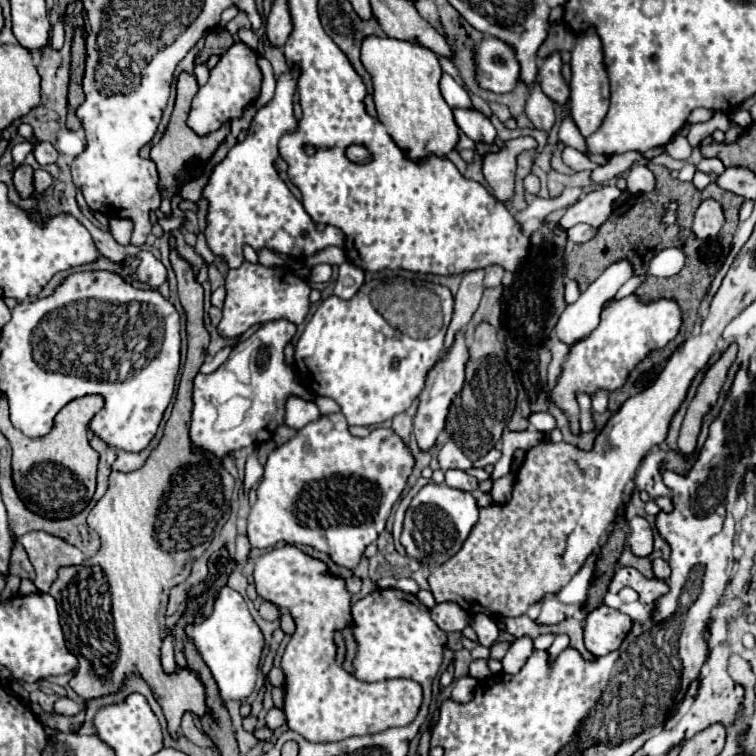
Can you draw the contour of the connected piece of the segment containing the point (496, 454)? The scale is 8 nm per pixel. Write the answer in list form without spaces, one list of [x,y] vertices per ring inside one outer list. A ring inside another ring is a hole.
[[[492,448],[485,456],[473,463],[473,466],[484,468],[487,465],[495,465],[501,458],[501,451]]]

